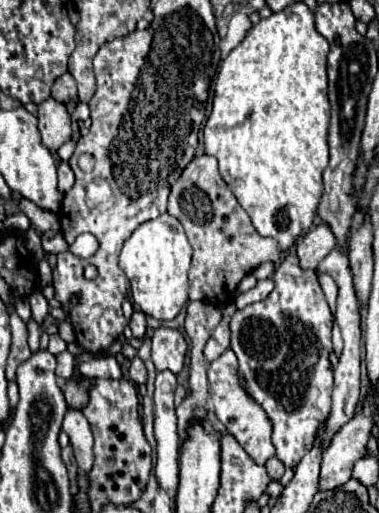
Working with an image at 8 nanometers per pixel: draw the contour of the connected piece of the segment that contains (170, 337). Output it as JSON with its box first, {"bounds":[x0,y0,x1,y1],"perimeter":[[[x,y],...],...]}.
{"bounds":[153,327,187,373],"perimeter":[[[159,327],[153,333],[153,363],[157,371],[179,373],[185,363],[187,343],[177,329]]]}

